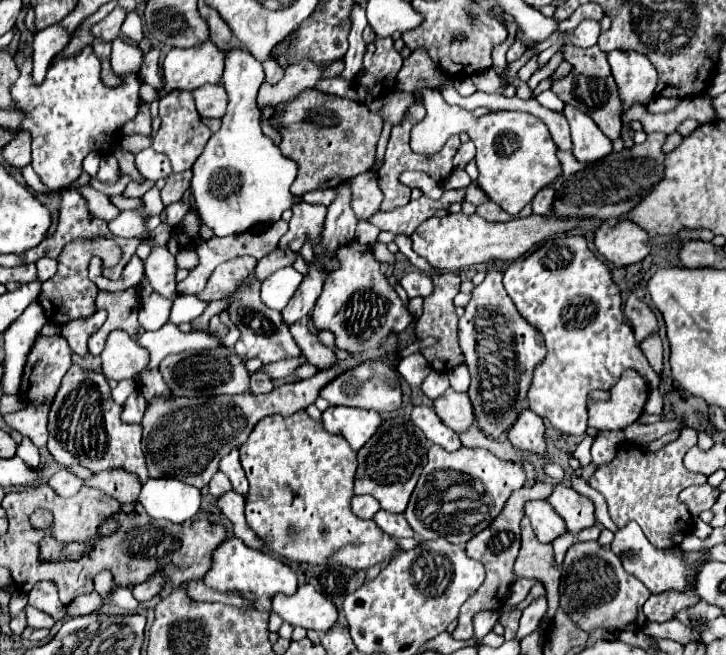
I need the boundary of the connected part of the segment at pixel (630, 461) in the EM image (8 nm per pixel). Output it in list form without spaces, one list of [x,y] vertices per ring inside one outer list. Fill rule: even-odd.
[[[685,428],[679,436],[679,440],[669,442],[657,452],[643,452],[643,448],[633,448],[633,450],[623,450],[623,446],[617,450],[617,456],[609,462],[597,468],[597,472],[589,478],[589,486],[599,490],[607,504],[609,504],[609,514],[617,526],[625,526],[627,522],[635,520],[647,540],[657,546],[657,548],[669,548],[673,546],[671,534],[673,532],[683,532],[689,534],[693,528],[691,514],[685,504],[679,502],[679,492],[687,486],[695,484],[705,484],[707,478],[699,476],[695,472],[689,472],[683,466],[683,456],[689,448],[697,444],[697,432],[691,428]]]

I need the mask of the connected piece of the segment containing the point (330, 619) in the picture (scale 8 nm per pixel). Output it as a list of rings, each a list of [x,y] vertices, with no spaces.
[[[303,584],[293,596],[277,594],[273,598],[273,612],[291,626],[317,632],[327,632],[337,622],[337,606],[311,584]]]

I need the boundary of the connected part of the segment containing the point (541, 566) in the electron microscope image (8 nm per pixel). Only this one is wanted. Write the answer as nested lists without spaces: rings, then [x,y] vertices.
[[[523,518],[521,522],[521,552],[515,562],[515,574],[519,578],[533,578],[541,580],[547,590],[548,611],[543,623],[553,620],[559,609],[559,580],[561,568],[553,558],[553,546],[541,544],[531,528],[531,522]]]

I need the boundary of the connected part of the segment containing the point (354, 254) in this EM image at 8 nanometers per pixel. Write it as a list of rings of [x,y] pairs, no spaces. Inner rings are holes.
[[[357,240],[347,242],[337,250],[341,268],[325,276],[323,294],[313,308],[313,324],[317,330],[329,330],[335,334],[335,346],[345,352],[363,352],[381,346],[389,334],[401,334],[413,316],[395,294],[389,280],[381,274],[379,262],[373,258],[369,246]]]

